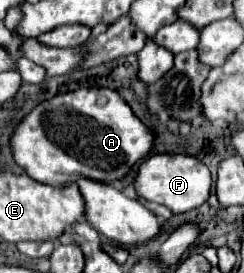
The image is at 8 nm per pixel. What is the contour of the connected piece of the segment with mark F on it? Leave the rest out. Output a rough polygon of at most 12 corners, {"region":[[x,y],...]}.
{"region":[[152,154],[134,190],[172,214],[202,206],[210,170],[188,154]]}

